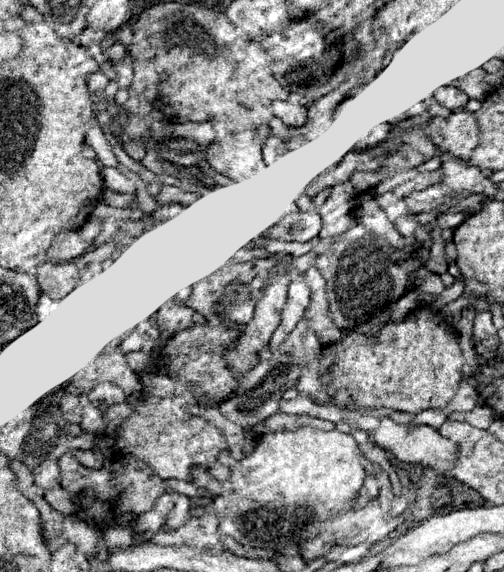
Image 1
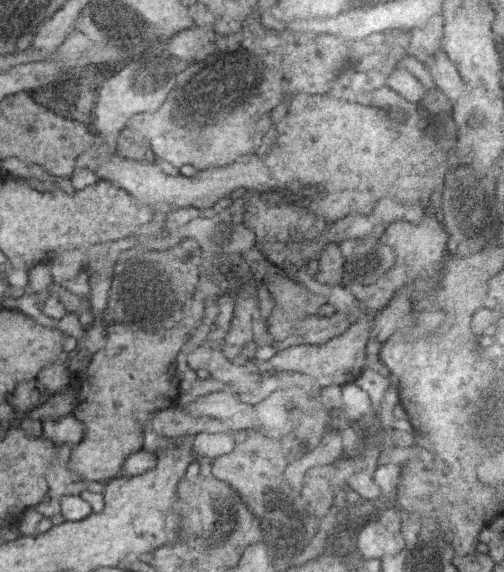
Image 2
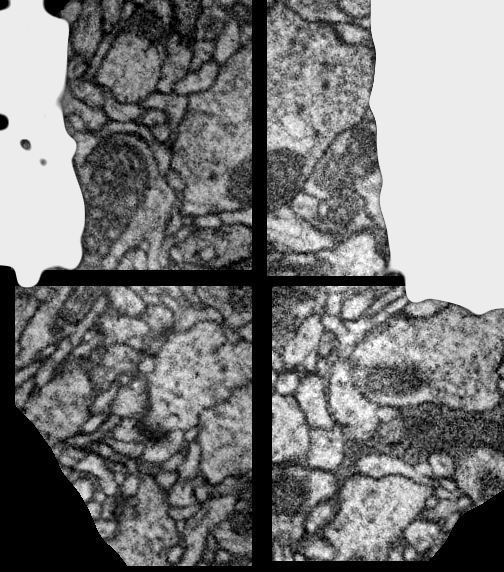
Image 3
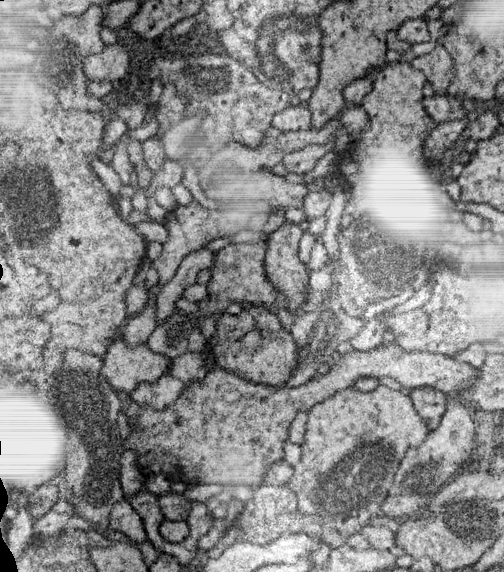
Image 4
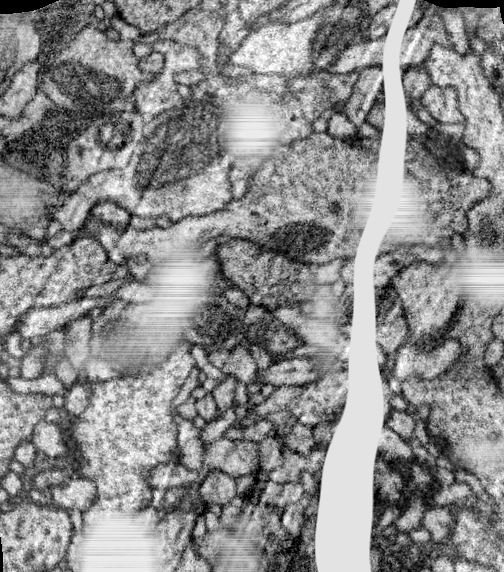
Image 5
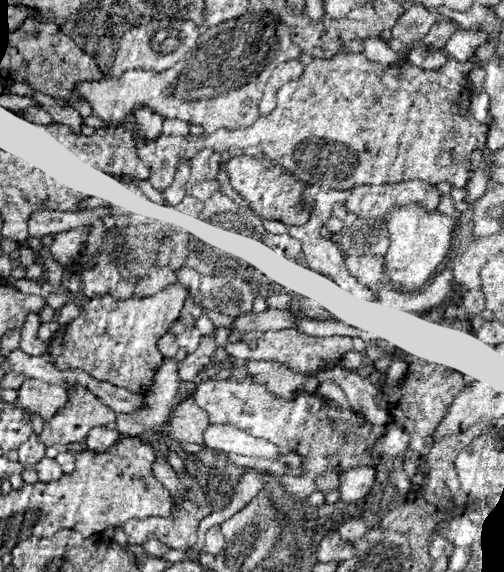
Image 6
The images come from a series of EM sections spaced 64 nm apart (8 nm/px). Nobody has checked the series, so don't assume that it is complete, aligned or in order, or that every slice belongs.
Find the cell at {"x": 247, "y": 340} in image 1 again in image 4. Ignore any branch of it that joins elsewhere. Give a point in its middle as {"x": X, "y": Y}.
{"x": 289, "y": 274}

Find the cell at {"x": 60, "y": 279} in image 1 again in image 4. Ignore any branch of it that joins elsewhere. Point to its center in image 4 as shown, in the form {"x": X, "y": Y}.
{"x": 136, "y": 330}

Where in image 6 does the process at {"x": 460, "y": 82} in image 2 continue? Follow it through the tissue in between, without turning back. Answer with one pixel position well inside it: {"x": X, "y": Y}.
{"x": 465, "y": 45}

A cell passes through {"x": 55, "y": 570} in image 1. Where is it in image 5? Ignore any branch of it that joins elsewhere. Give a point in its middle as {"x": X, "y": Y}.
{"x": 414, "y": 83}

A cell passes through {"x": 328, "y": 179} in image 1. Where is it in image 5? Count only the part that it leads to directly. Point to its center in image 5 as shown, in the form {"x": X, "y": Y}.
{"x": 237, "y": 459}

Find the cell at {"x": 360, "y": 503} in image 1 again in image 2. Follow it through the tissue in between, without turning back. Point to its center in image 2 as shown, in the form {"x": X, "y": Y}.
{"x": 132, "y": 146}

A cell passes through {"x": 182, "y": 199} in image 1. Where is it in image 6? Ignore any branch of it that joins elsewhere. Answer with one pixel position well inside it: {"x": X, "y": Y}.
{"x": 235, "y": 297}

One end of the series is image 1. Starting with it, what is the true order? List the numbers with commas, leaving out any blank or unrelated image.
1, 4, 2, 5, 6, 3

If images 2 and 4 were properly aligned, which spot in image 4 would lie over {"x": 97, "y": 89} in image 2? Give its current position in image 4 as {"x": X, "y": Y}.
{"x": 476, "y": 446}

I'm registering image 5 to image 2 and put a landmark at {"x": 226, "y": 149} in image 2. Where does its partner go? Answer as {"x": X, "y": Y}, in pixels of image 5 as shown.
{"x": 205, "y": 198}

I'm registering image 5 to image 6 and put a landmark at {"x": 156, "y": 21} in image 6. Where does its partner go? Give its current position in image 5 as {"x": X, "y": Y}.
{"x": 98, "y": 123}

